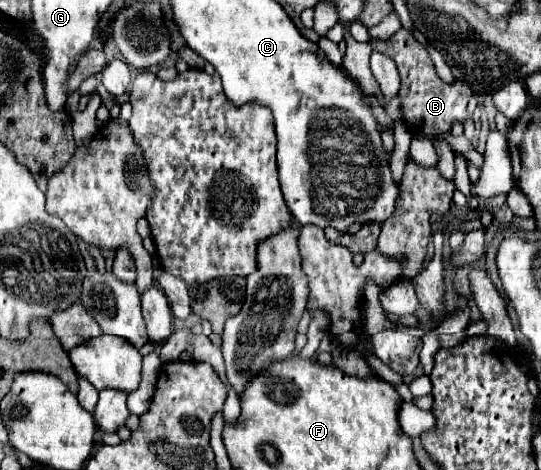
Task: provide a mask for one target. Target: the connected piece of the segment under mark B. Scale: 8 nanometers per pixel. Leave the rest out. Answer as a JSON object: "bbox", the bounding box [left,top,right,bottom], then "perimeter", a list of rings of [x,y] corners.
{"bbox":[370,28,472,138],"perimeter":[[[402,28],[388,40],[370,40],[370,46],[372,46],[372,50],[382,52],[388,58],[392,58],[398,66],[400,80],[402,80],[400,92],[398,92],[400,110],[402,110],[402,118],[414,138],[438,138],[438,136],[450,134],[456,120],[466,124],[466,120],[468,120],[466,106],[472,96],[470,86],[466,86],[462,80],[454,80],[450,84],[440,80],[426,48],[414,38],[412,32]]]}

